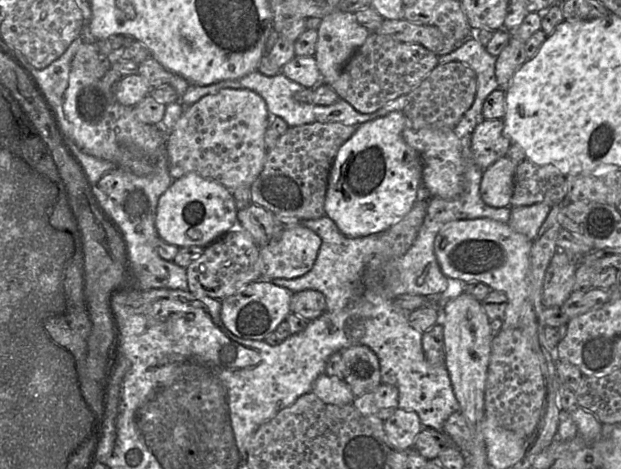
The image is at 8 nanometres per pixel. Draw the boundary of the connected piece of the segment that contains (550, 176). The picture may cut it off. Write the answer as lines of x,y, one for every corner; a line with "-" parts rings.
524,159
517,165
510,207
546,203
553,207
566,202
567,176
552,165
537,165

